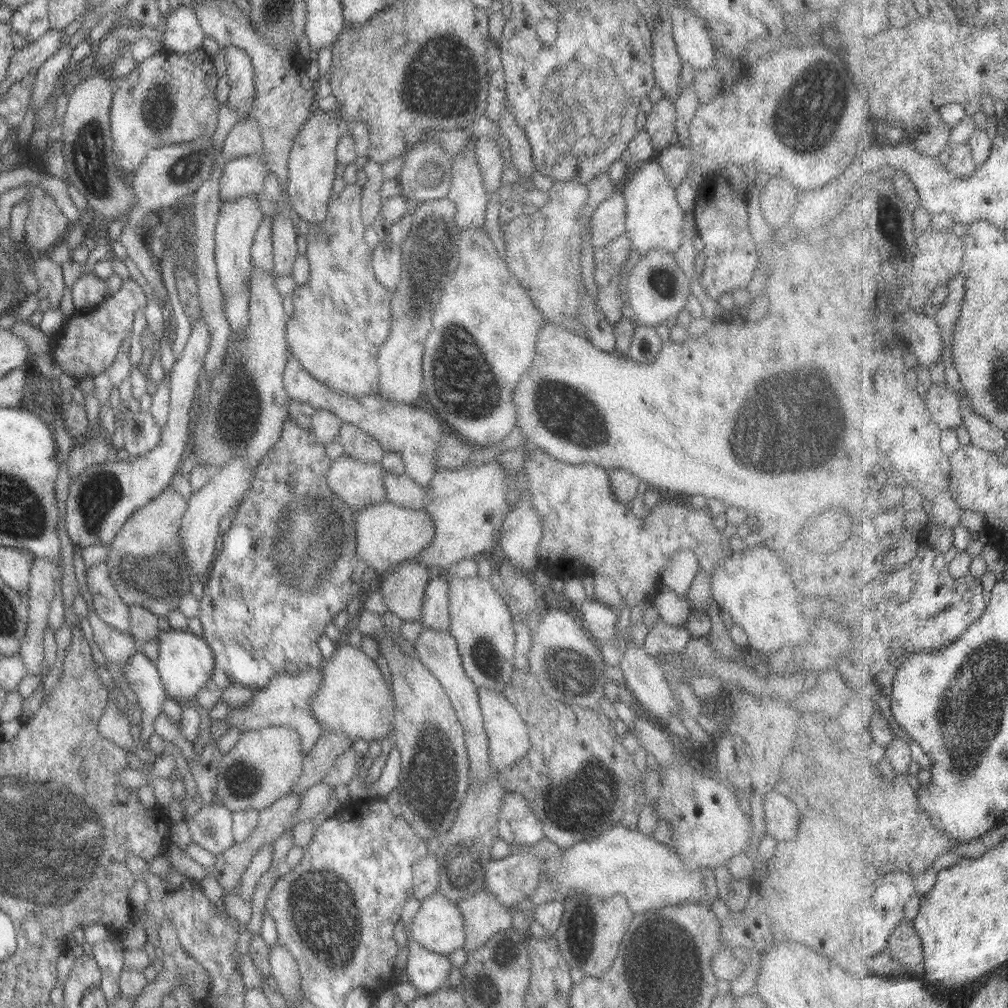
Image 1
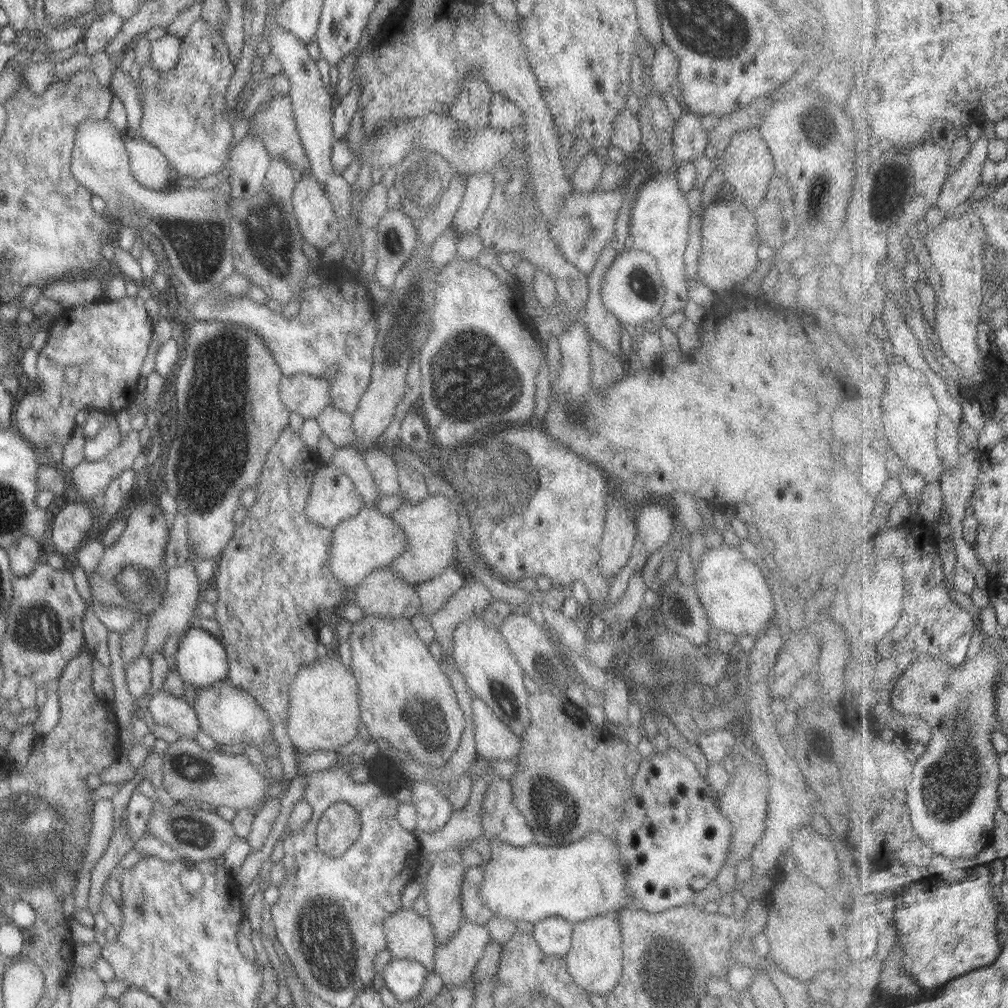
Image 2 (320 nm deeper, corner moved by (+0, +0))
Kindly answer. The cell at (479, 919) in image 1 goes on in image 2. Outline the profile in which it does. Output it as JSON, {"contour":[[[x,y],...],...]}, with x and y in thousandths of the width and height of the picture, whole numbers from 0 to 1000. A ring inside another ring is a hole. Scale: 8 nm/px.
{"contour":[[[459,911],[449,929],[432,939],[429,963],[436,969],[439,979],[455,978],[466,970],[469,959],[473,956],[473,952],[477,950],[478,942],[484,933],[483,922],[479,916],[473,917]]]}

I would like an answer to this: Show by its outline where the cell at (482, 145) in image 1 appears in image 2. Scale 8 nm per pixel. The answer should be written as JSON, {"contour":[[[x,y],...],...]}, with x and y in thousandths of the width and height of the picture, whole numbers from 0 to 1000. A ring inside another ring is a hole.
{"contour":[[[474,171],[461,177],[457,202],[453,205],[446,224],[453,236],[472,228],[488,193],[488,174]]]}

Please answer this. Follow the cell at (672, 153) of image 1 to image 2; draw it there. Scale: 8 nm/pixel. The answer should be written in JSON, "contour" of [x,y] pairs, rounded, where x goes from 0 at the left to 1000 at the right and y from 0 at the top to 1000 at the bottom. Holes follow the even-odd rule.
{"contour":[[[677,111],[667,125],[667,161],[669,165],[689,159],[696,154],[701,142],[701,130],[694,116]]]}

